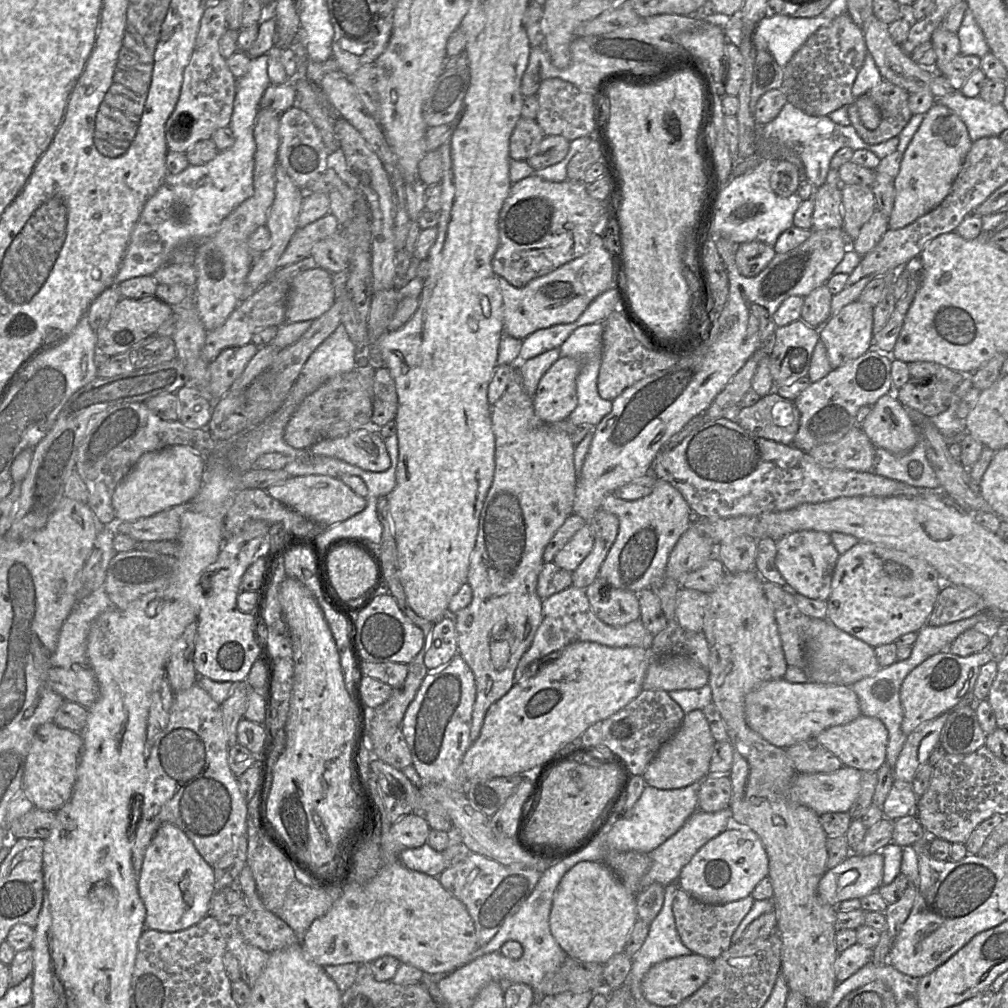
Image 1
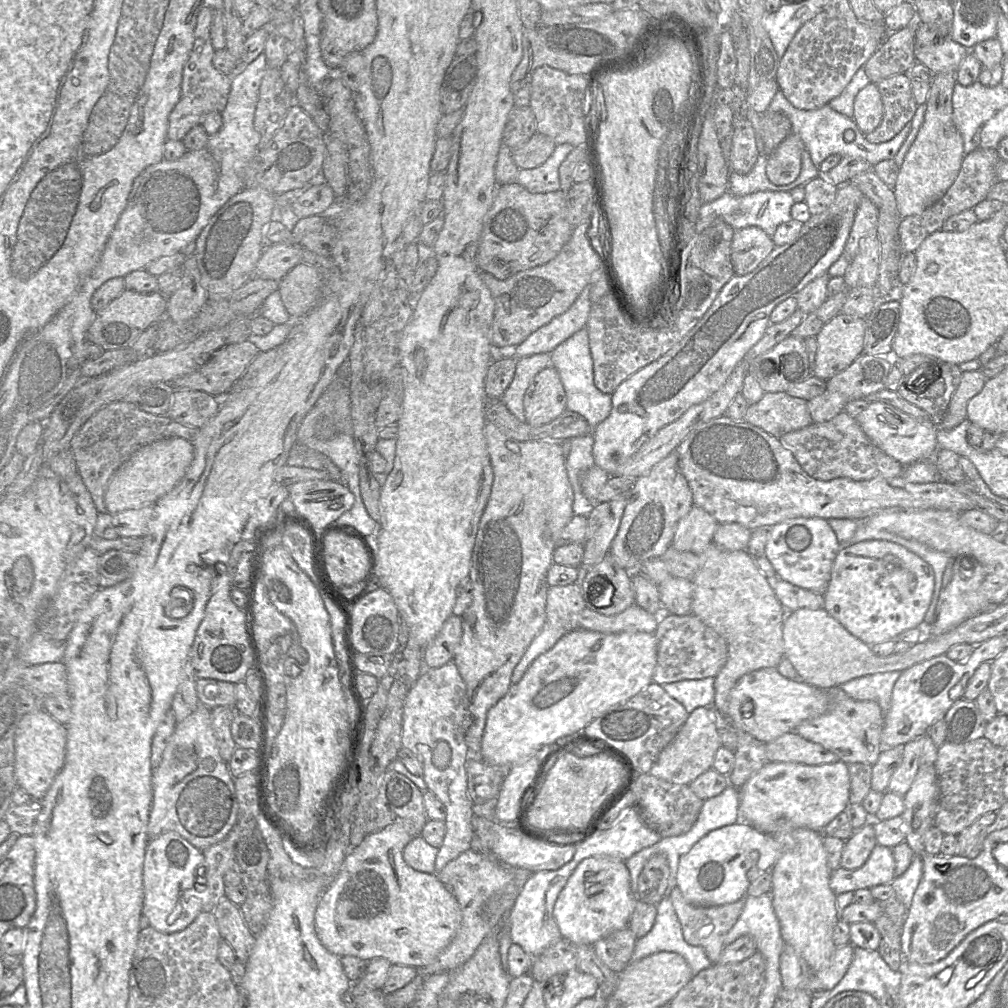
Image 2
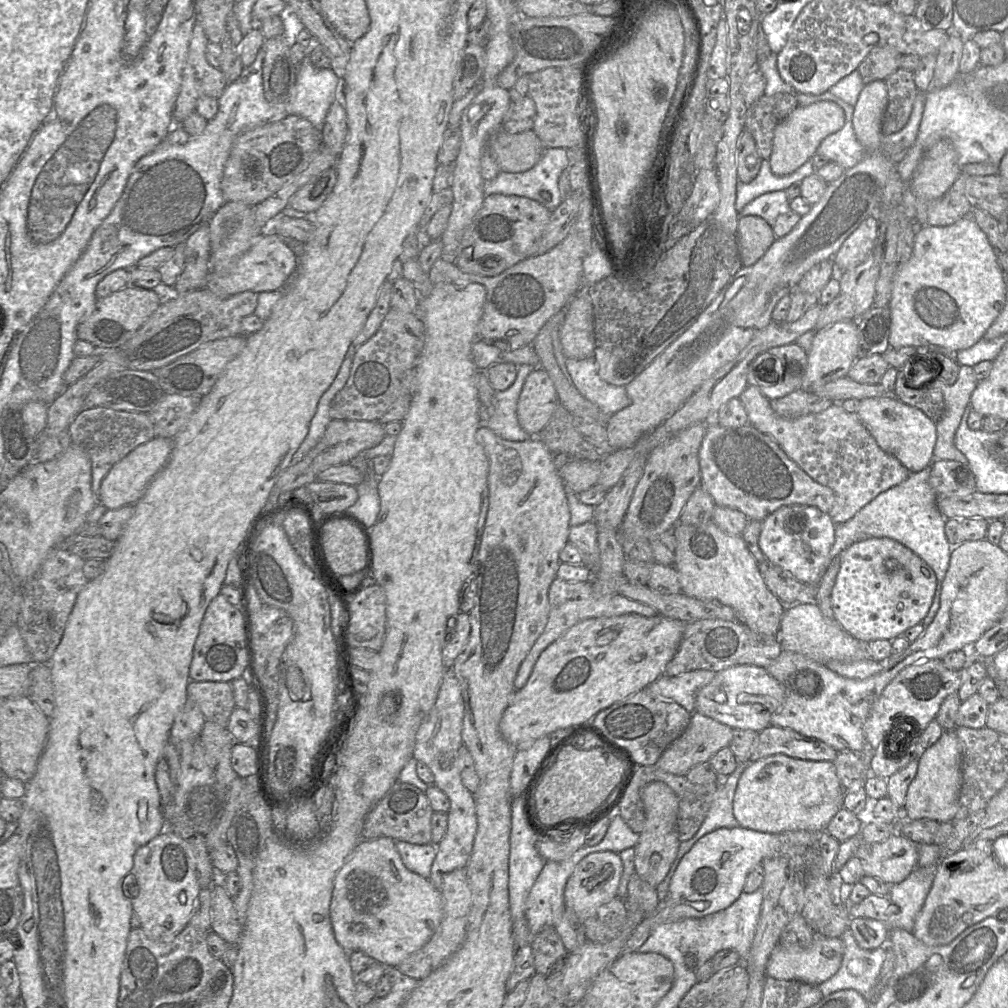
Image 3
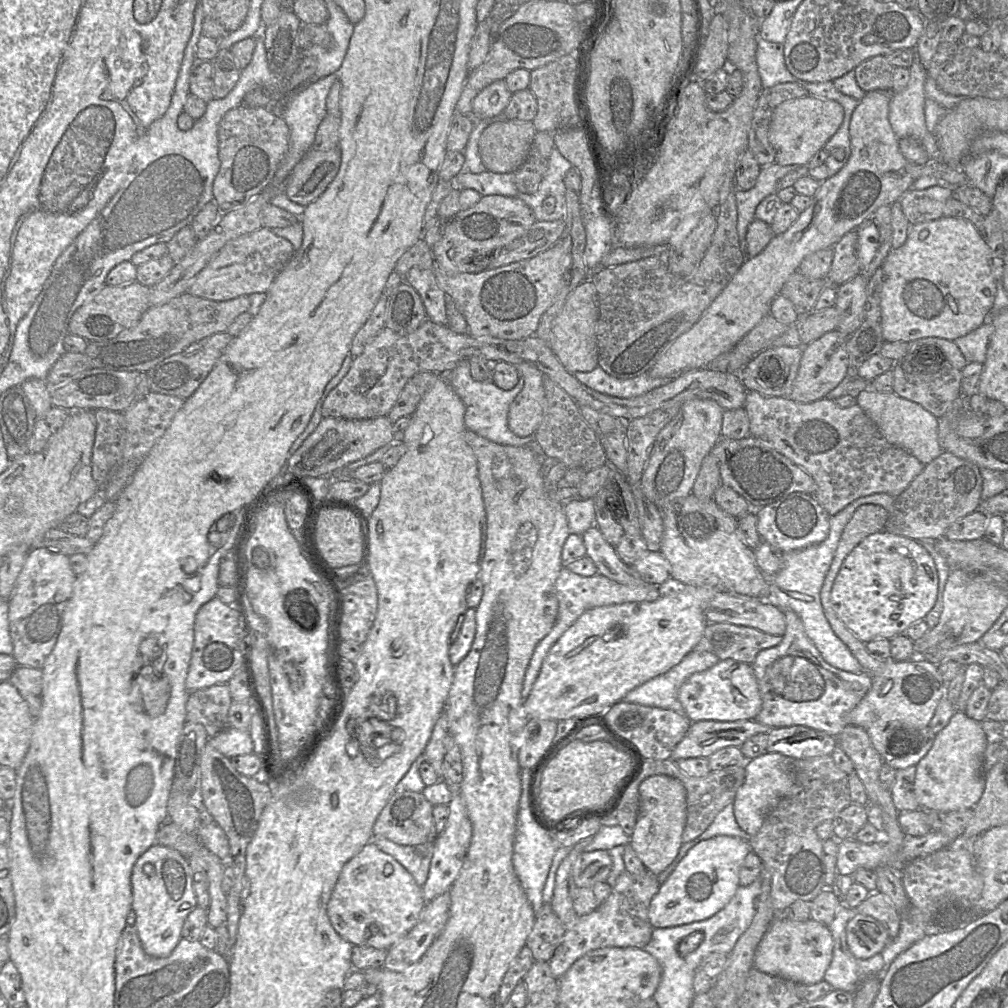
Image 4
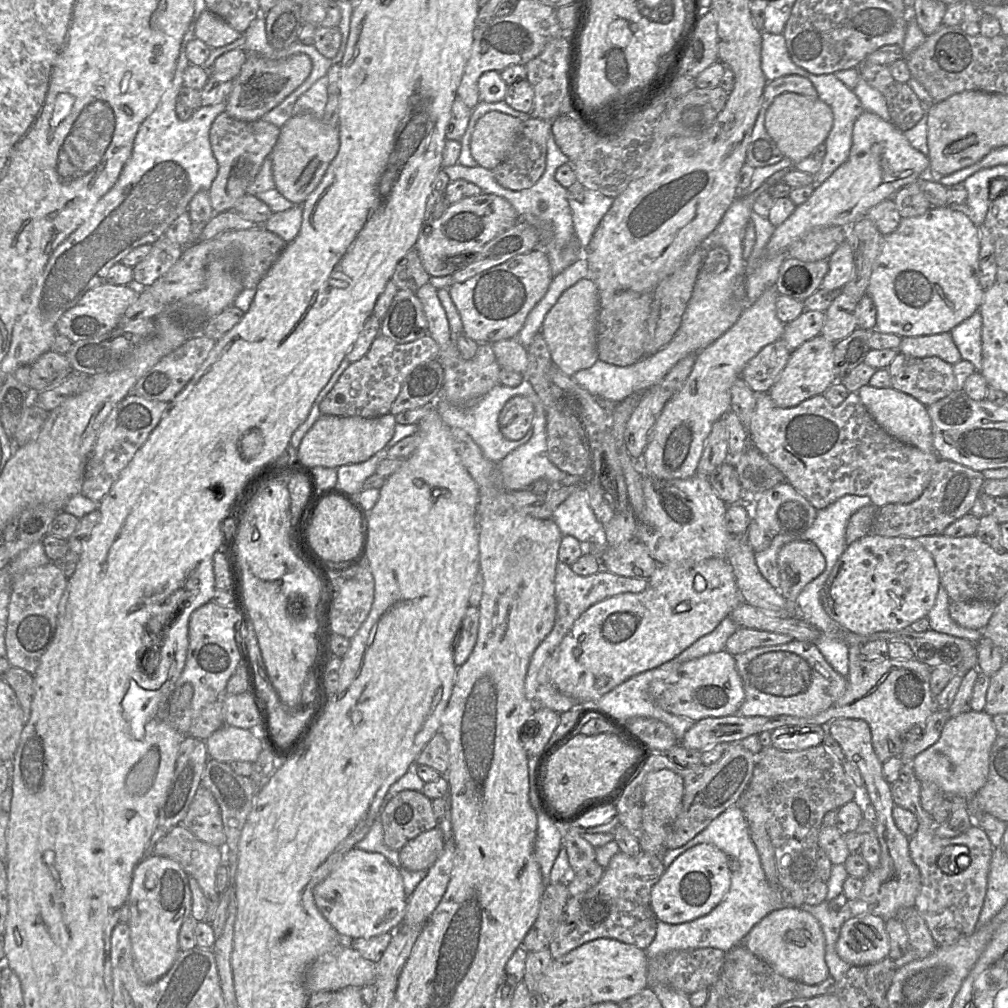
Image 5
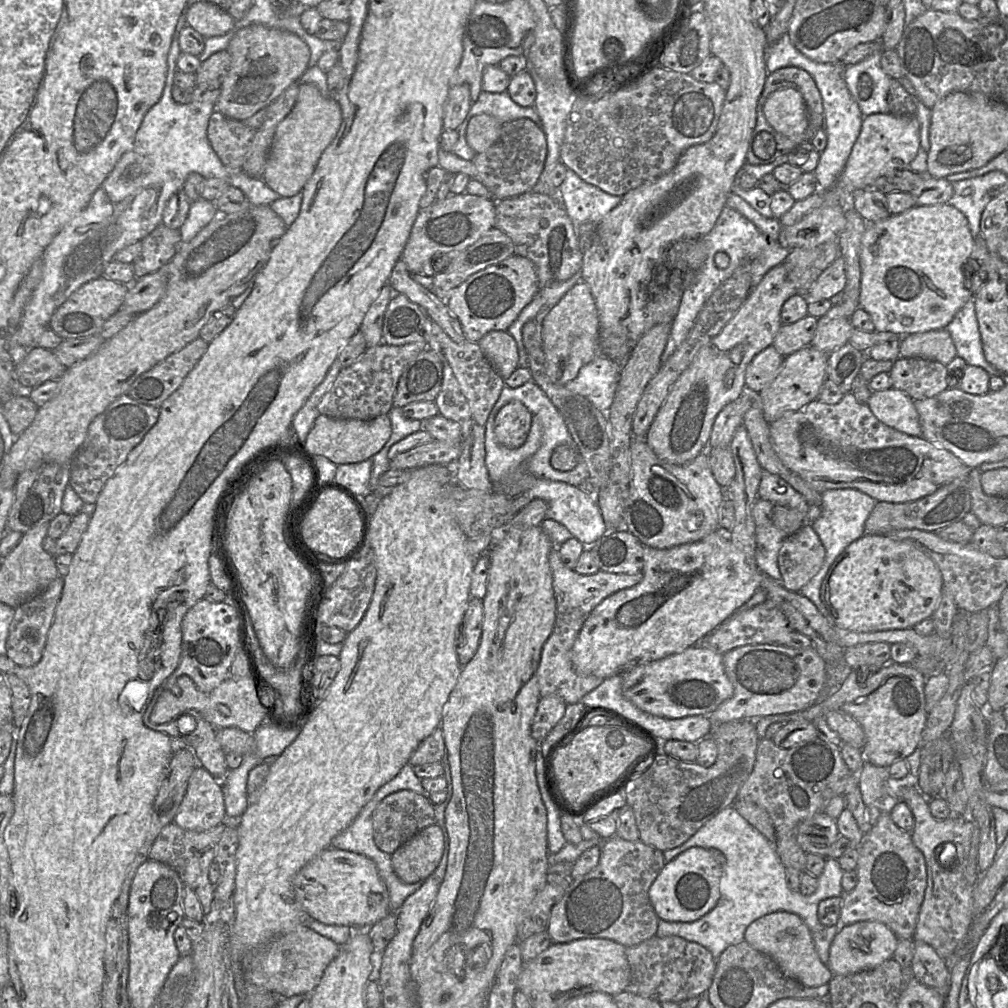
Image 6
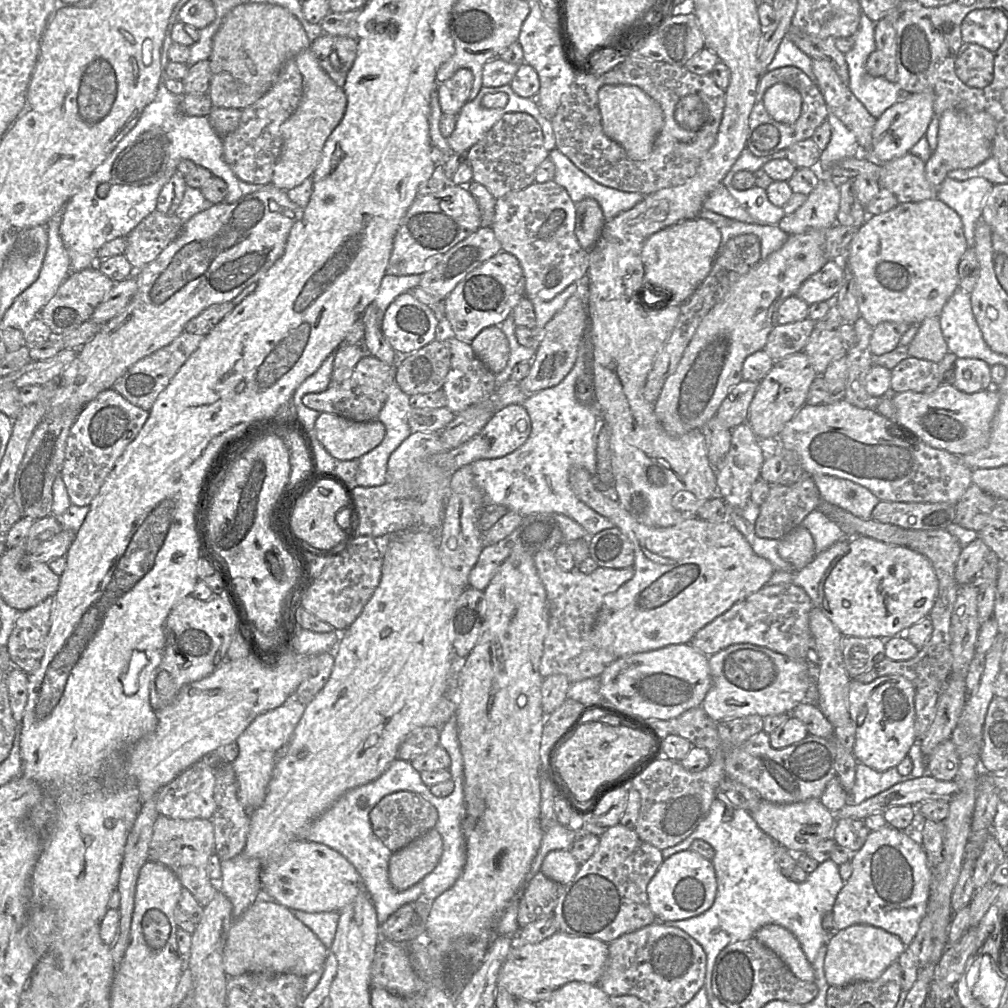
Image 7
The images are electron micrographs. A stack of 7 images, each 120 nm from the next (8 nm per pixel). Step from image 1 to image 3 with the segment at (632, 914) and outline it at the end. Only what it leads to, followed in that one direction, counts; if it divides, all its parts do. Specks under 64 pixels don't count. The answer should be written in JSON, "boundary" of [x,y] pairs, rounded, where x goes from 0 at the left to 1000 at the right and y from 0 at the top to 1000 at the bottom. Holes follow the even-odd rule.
{"boundary":[[[590,845],[579,850],[569,861],[560,882],[560,897],[576,914],[587,908],[596,898],[612,889],[612,882],[618,865],[617,853],[613,846]]]}

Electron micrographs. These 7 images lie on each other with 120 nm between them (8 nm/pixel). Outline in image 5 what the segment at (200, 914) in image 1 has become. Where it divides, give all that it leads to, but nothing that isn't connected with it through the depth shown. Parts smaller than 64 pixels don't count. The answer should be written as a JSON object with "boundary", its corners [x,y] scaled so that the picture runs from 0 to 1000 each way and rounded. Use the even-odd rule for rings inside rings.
{"boundary":[[[146,847],[133,862],[126,896],[134,963],[142,975],[153,975],[171,959],[178,944],[178,923],[189,907],[187,868],[172,852]]]}

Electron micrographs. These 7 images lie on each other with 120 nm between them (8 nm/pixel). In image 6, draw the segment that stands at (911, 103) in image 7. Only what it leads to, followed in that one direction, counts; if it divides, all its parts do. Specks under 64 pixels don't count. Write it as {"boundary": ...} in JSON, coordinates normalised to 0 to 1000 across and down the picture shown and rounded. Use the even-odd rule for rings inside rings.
{"boundary":[[[868,112],[858,115],[842,158],[826,184],[834,195],[837,211],[841,203],[846,205],[846,192],[849,188],[866,186],[870,177],[903,167],[902,164],[912,148],[913,122],[909,115],[892,115],[885,112]]]}

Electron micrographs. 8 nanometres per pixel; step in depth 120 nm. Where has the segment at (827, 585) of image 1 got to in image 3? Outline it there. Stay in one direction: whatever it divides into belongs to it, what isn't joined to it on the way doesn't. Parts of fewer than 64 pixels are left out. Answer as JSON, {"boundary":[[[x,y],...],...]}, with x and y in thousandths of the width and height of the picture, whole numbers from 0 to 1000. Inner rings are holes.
{"boundary":[[[775,502],[756,518],[752,541],[760,557],[783,567],[790,575],[811,581],[821,563],[827,539],[828,519],[822,510],[808,502]]]}

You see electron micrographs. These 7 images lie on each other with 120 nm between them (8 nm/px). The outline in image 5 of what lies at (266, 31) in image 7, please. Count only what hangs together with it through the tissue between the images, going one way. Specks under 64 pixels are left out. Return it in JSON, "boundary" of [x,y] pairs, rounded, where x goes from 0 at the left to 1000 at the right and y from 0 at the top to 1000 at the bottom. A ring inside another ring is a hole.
{"boundary":[[[301,53],[280,60],[268,60],[246,54],[237,73],[231,79],[230,88],[224,97],[223,111],[230,117],[242,120],[259,118],[263,112],[278,103],[307,75],[309,59]]]}

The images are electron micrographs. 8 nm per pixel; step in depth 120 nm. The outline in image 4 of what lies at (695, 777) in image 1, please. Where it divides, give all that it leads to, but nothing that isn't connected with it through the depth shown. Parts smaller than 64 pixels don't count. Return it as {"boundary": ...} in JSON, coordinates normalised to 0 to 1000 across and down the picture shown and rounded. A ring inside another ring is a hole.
{"boundary":[[[751,714],[687,716],[677,734],[668,743],[665,753],[702,752],[721,740],[734,741],[743,731],[767,723]]]}

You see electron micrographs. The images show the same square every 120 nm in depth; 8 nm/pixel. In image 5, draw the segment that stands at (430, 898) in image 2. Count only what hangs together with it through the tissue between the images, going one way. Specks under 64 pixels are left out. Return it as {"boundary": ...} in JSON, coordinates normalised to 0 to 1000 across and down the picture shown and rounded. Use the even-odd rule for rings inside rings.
{"boundary":[[[356,841],[346,843],[333,861],[311,882],[312,894],[332,923],[351,933],[393,923],[400,915],[404,889],[396,863],[382,849]]]}

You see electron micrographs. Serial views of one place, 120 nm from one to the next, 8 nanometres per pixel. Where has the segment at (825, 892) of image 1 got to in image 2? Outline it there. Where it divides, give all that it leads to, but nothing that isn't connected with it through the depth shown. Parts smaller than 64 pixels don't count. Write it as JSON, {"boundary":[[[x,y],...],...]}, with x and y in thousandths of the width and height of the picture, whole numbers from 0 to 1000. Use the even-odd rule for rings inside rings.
{"boundary":[[[870,837],[860,854],[850,862],[831,860],[823,867],[823,881],[831,888],[837,885],[848,885],[851,882],[863,882],[870,878],[884,877],[888,853],[885,841]]]}

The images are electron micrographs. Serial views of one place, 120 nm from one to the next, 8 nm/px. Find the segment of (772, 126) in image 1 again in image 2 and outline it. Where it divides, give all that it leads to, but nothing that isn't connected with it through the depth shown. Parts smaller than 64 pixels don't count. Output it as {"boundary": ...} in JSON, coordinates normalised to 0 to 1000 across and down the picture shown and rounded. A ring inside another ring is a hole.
{"boundary":[[[772,88],[767,96],[762,109],[775,111],[781,115],[785,121],[786,132],[795,137],[811,167],[813,166],[813,163],[822,154],[832,153],[835,156],[848,155],[858,158],[866,168],[873,160],[888,157],[905,126],[905,122],[901,121],[884,139],[874,142],[864,142],[859,139],[858,134],[851,128],[847,118],[826,109],[821,103],[808,109],[792,108],[783,101],[774,88]]]}

